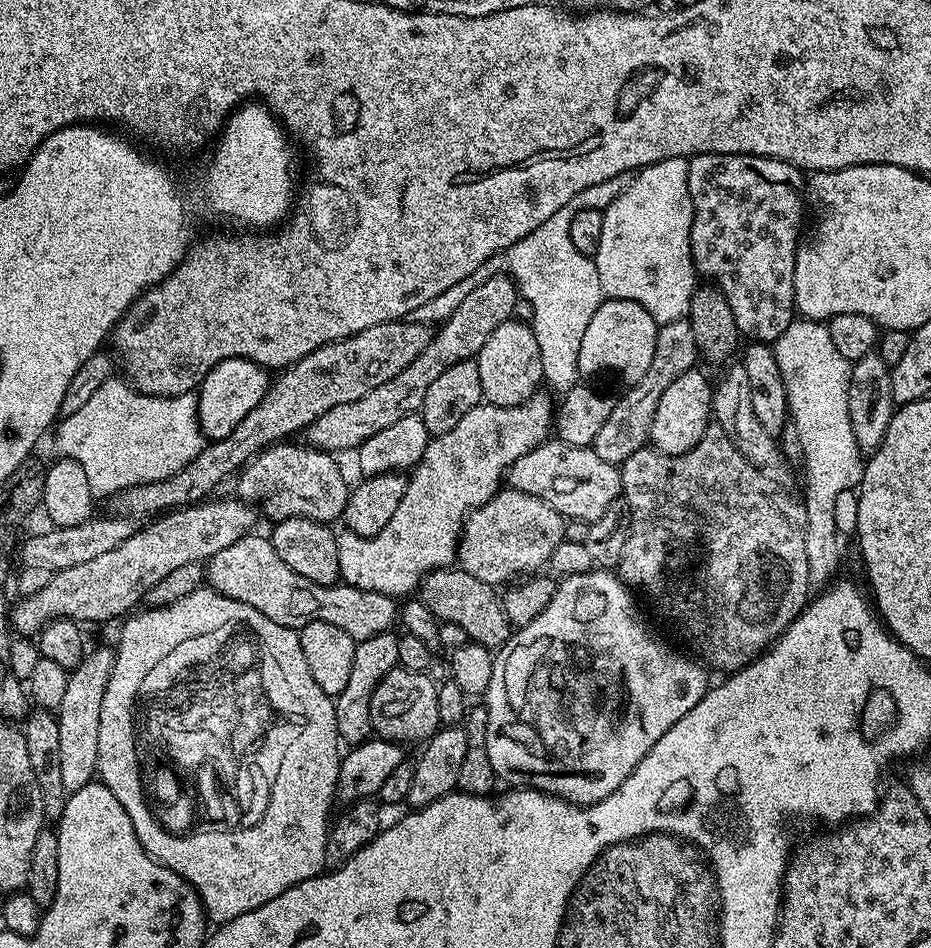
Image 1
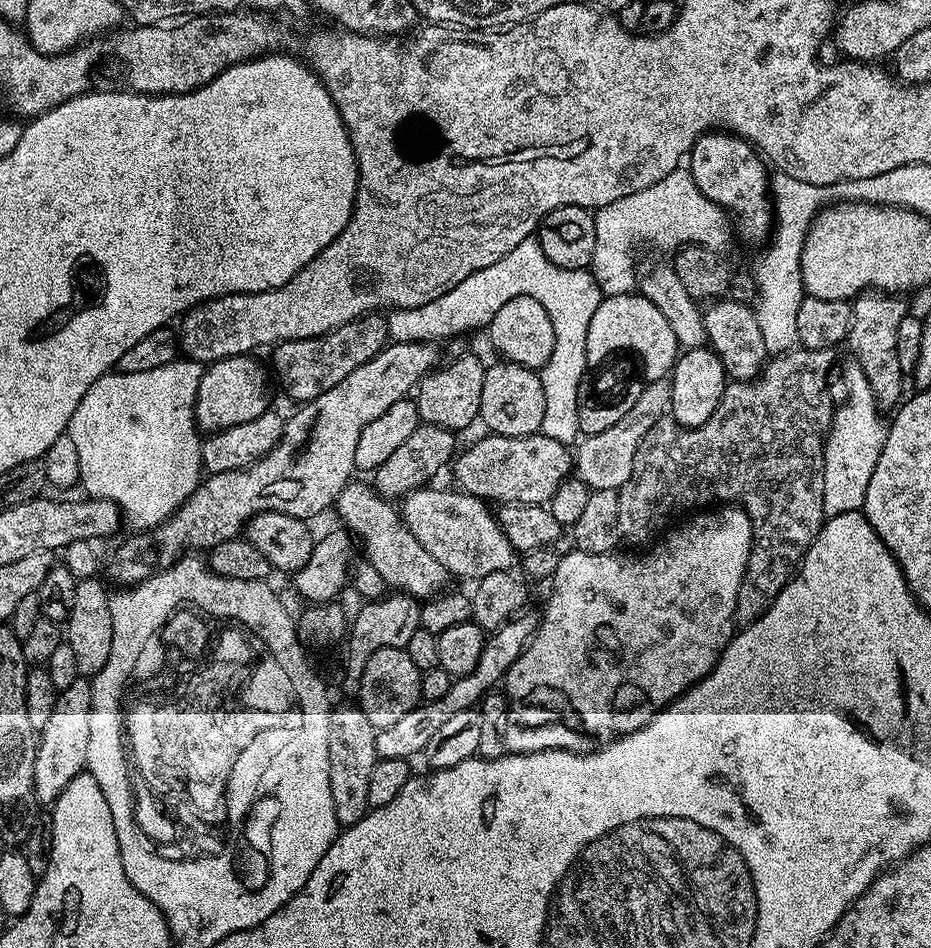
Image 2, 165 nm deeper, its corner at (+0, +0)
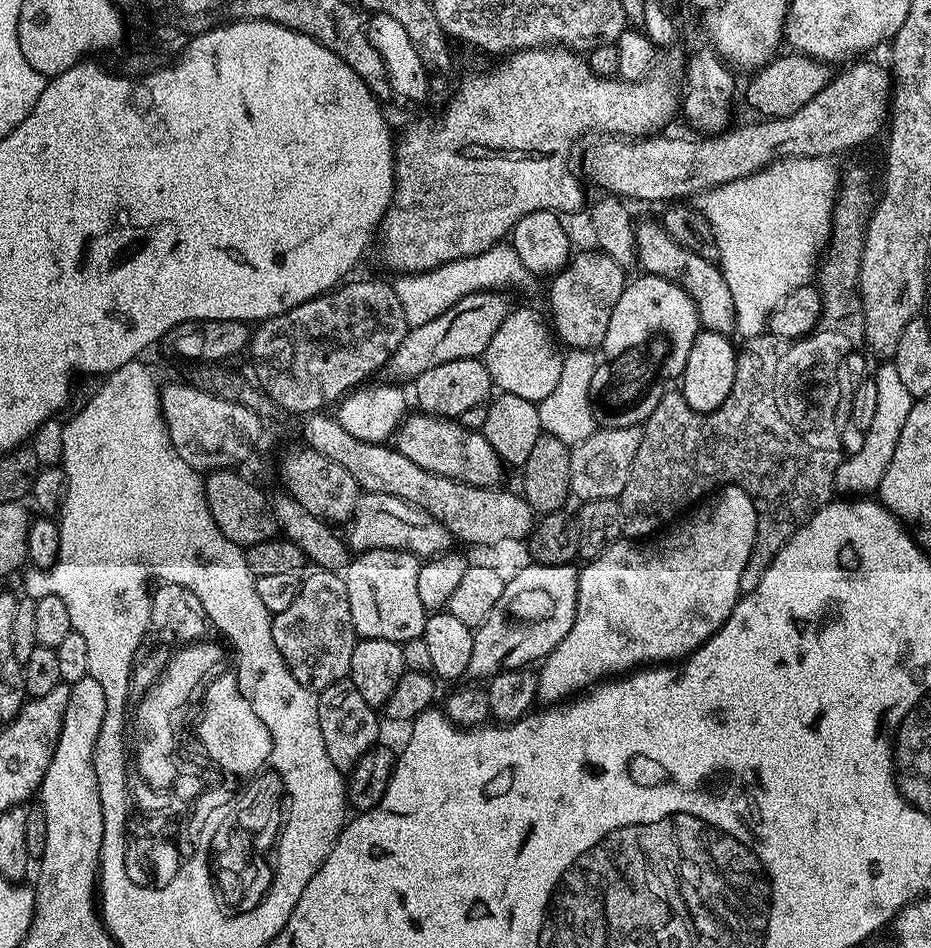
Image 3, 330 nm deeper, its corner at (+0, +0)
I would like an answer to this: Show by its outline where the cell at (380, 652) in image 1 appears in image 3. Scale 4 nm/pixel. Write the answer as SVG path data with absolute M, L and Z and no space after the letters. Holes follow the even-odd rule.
M372 548L349 559L342 575L357 637L365 640L386 638L401 646L408 640L423 637L426 609L418 599L418 570L421 563L421 557L393 548Z

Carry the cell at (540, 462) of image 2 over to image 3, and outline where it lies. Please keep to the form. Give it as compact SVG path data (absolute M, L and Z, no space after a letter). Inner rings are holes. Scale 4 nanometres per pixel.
M412 412L401 421L394 437L394 446L410 462L439 476L457 480L479 488L494 488L501 483L500 475L506 471L500 455L490 446L483 431L464 428L455 419L429 416Z

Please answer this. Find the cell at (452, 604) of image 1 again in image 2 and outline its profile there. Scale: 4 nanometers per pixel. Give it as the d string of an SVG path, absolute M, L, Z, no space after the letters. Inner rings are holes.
M349 482L346 487L338 494L334 505L334 512L340 515L340 520L345 529L353 537L364 539L364 548L368 551L366 560L372 564L378 573L382 574L382 578L388 586L399 590L403 595L414 596L417 601L423 602L429 600L432 596L437 596L449 587L450 574L446 570L446 566L442 566L442 562L438 562L438 558L433 558L427 550L414 538L414 534L410 534L410 530L404 525L403 519L395 507L383 497L377 495L375 489L368 485L356 484L357 482Z

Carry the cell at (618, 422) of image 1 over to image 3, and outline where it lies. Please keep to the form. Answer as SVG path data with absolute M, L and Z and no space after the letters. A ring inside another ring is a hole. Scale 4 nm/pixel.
M597 427L582 442L571 445L570 480L571 495L577 501L616 500L626 486L626 478L630 474L630 466L634 462L634 454L638 454L638 442L641 429L634 428L602 428Z

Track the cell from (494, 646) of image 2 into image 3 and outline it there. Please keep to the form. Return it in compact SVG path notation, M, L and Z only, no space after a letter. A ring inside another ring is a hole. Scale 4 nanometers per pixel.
M528 562L512 577L509 575L502 598L494 602L494 610L473 631L474 650L470 653L468 676L491 678L502 669L532 666L549 656L574 626L579 577L575 563L550 566Z

